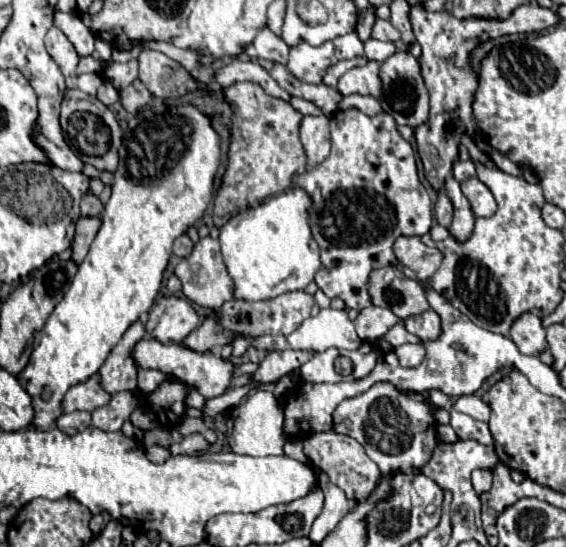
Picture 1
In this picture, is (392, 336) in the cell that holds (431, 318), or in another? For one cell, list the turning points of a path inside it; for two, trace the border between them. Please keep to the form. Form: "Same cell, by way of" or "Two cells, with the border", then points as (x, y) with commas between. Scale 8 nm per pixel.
Two cells, with the border (403, 320), (403, 323), (408, 333), (412, 333), (412, 335), (415, 334), (417, 337), (420, 338), (420, 342)

